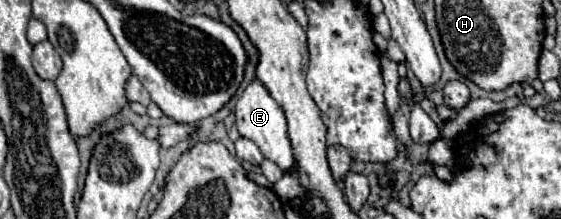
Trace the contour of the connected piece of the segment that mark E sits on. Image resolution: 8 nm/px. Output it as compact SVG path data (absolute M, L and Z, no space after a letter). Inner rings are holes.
M253 79L241 99L237 99L235 105L235 115L237 115L237 129L243 137L251 139L263 153L263 157L275 161L283 171L293 167L293 151L291 151L291 141L287 137L287 121L285 121L285 113L281 111L281 105L269 95L269 91L265 89L265 85L259 79Z

